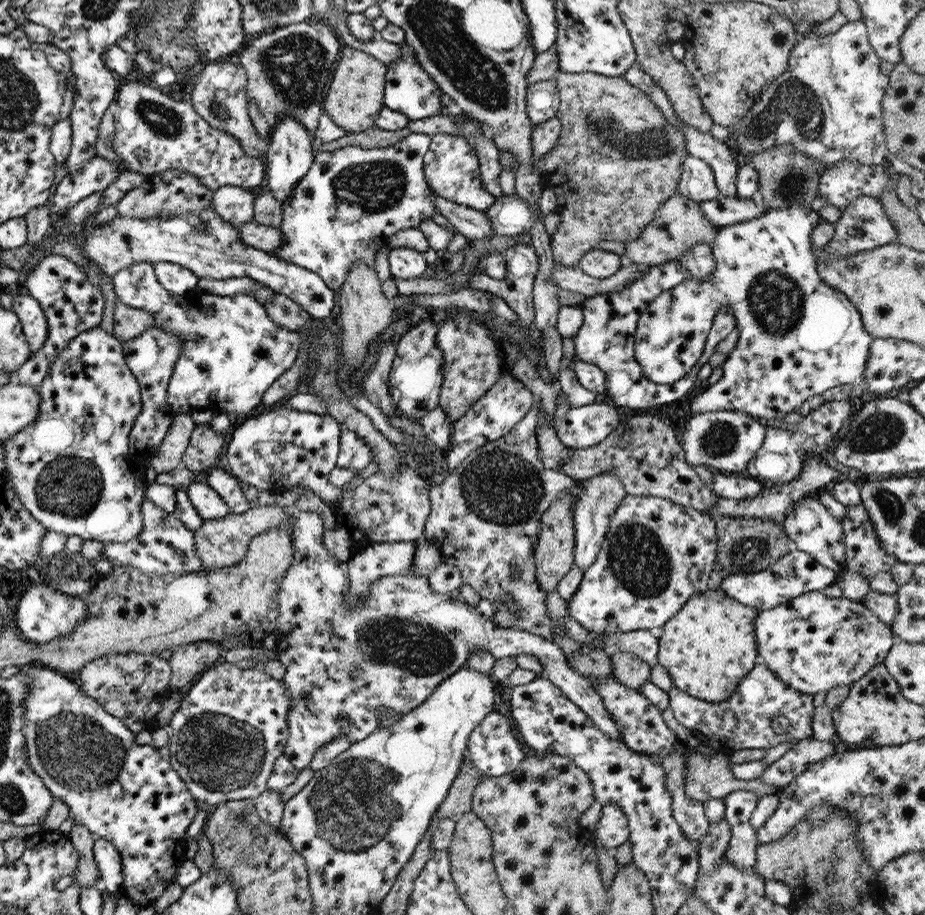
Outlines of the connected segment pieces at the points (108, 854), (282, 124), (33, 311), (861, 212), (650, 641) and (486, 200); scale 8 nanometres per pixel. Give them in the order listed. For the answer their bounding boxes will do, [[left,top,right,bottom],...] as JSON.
[[93,839,122,894],[264,117,313,204],[12,293,48,352],[816,194,897,261],[588,629,659,666],[423,134,496,212]]

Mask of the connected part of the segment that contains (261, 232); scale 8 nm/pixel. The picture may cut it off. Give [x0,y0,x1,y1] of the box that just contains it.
[236,219,283,254]

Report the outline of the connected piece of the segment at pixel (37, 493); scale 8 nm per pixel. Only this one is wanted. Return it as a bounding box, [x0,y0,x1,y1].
[4,325,146,543]

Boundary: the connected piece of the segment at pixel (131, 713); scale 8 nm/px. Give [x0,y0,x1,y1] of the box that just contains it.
[75,653,172,734]

